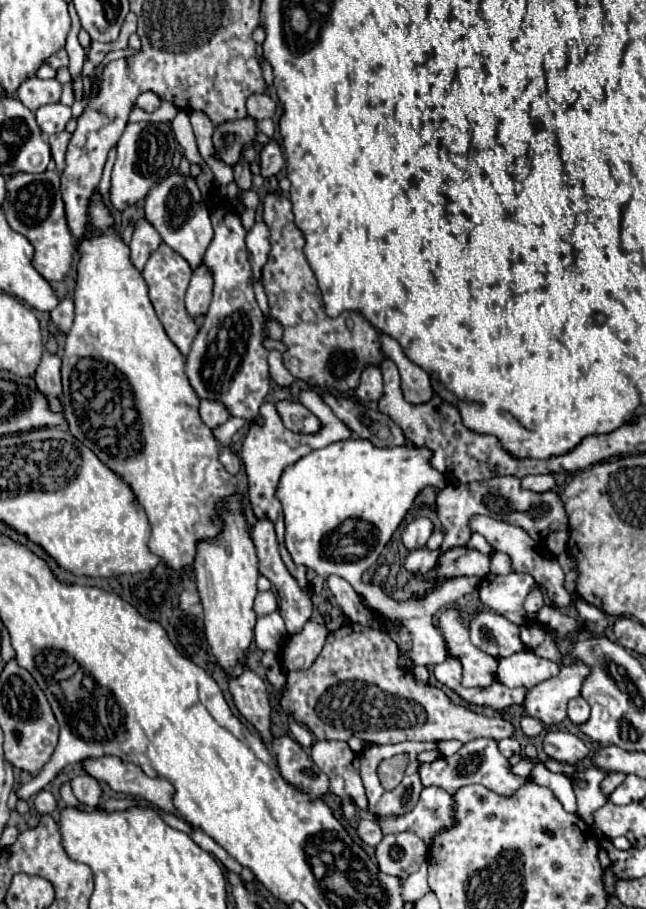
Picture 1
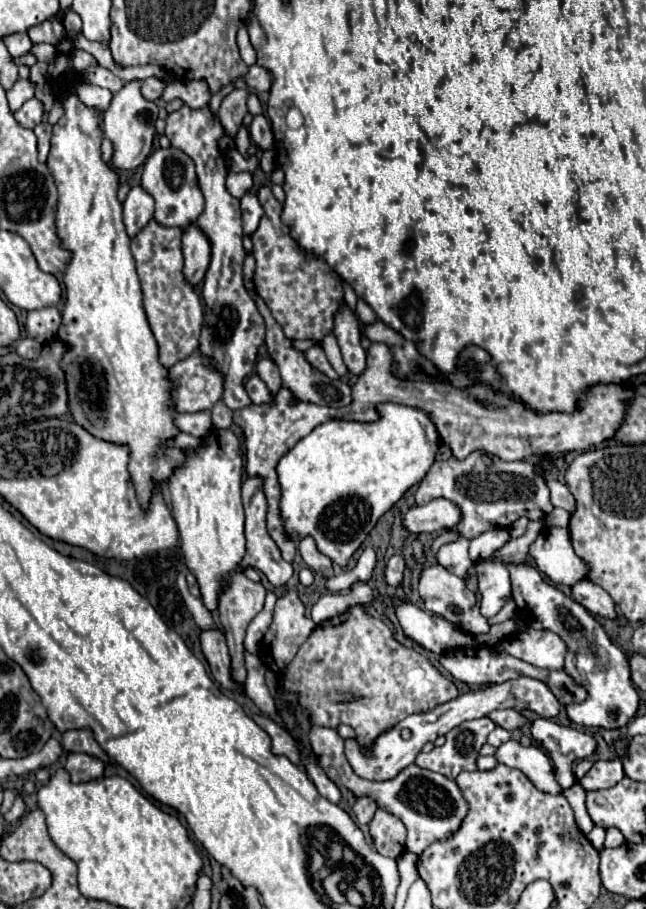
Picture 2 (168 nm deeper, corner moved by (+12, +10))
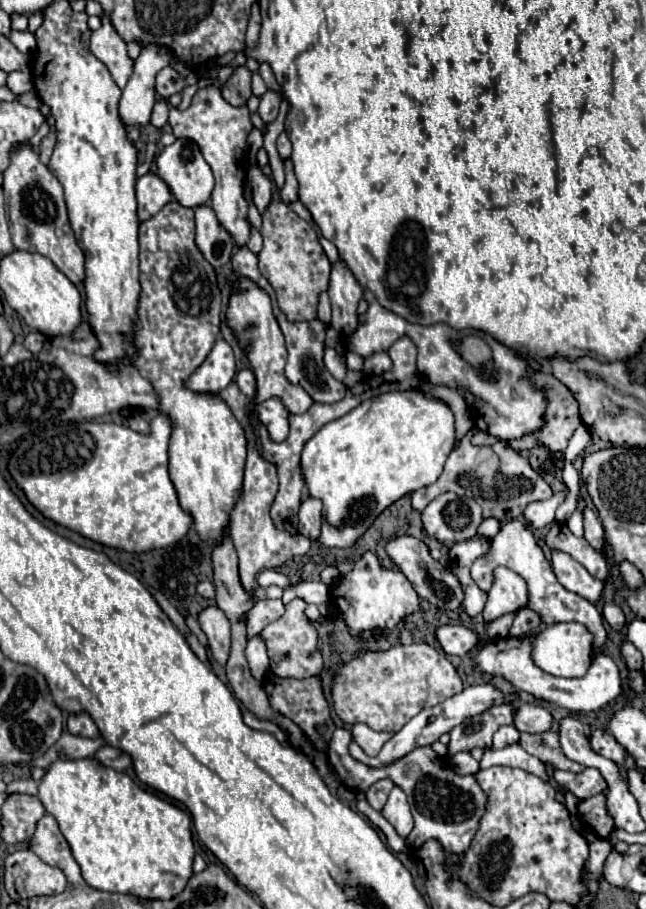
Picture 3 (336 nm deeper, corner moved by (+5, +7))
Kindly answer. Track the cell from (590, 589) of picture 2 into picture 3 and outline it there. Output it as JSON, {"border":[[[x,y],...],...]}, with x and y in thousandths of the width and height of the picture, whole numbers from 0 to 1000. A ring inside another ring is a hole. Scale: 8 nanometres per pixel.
{"border":[[[856,607],[856,629],[881,651],[896,653],[918,664],[933,658],[937,642],[924,636],[915,636],[915,631],[884,612],[872,607]]]}

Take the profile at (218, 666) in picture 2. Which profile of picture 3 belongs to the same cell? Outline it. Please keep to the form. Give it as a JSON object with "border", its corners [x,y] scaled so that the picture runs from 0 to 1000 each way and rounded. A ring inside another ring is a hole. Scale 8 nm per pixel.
{"border":[[[327,667],[308,675],[308,686],[320,700],[330,724],[336,726],[336,730],[348,733],[351,724],[354,724],[354,713],[358,713],[354,682],[336,667]]]}

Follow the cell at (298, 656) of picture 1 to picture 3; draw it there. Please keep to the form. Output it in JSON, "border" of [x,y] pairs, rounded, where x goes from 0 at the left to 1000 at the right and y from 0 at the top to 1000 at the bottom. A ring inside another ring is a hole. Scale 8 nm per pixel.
{"border":[[[457,658],[441,667],[441,675],[420,684],[407,695],[407,704],[413,708],[413,719],[420,726],[420,739],[429,741],[432,746],[481,746],[491,744],[500,735],[500,724],[497,717],[491,713],[494,708],[494,695],[491,691],[481,686],[481,682],[472,678],[472,669],[475,662],[469,658]]]}

